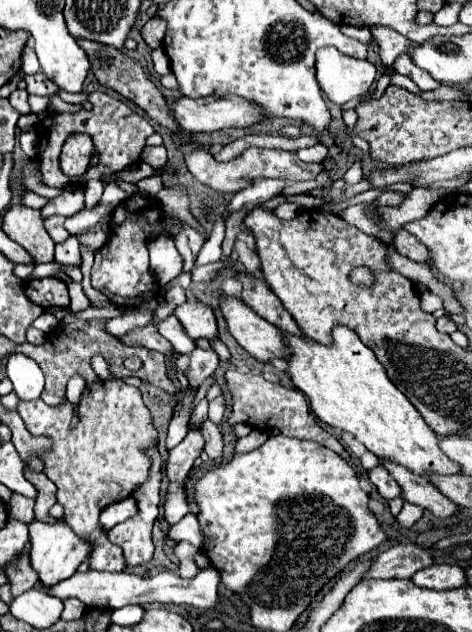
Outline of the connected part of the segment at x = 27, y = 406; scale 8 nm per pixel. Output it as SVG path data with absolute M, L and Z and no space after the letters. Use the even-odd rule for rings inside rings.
M92 381L86 385L86 389L80 395L78 409L68 399L64 403L56 405L44 405L42 399L36 401L20 401L18 413L26 423L26 429L32 435L46 435L52 439L52 447L46 455L40 455L44 463L46 477L56 485L56 499L64 507L64 521L80 535L92 541L92 553L90 553L90 569L98 571L126 571L126 563L122 557L120 547L110 543L106 535L100 531L98 515L104 507L126 499L132 495L132 491L142 485L148 479L150 471L150 457L146 455L146 447L156 443L158 431L152 431L152 417L148 415L148 407L144 405L140 393L136 387L124 383L124 381ZM78 415L78 425L70 429L72 417Z

